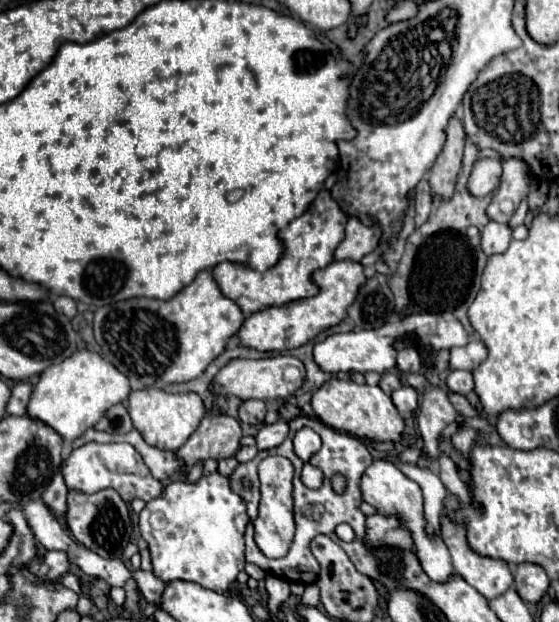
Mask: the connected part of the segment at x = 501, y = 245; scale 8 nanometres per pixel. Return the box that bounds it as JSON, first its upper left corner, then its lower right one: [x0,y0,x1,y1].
[481,220,513,256]

